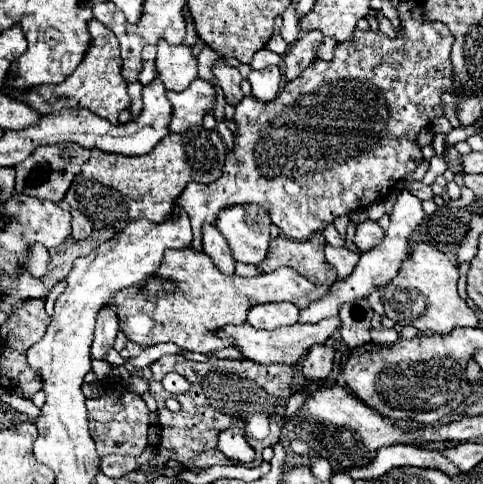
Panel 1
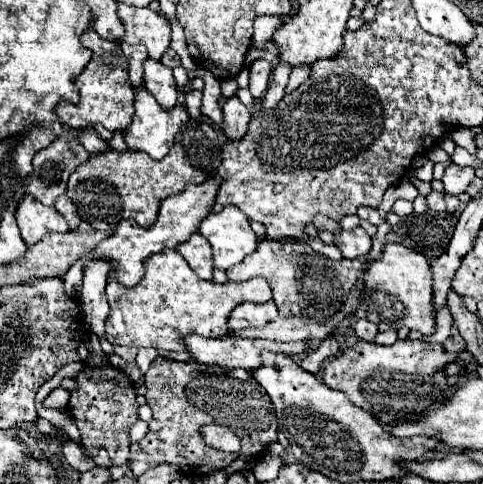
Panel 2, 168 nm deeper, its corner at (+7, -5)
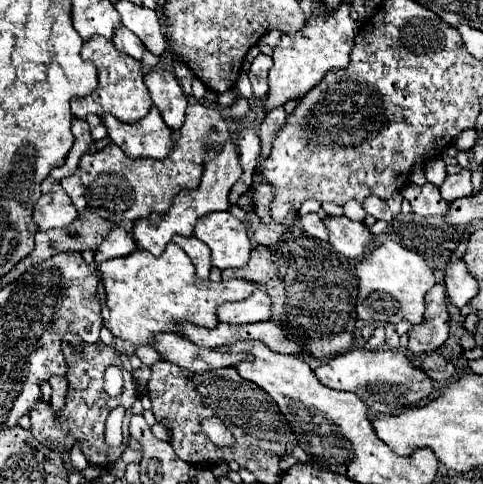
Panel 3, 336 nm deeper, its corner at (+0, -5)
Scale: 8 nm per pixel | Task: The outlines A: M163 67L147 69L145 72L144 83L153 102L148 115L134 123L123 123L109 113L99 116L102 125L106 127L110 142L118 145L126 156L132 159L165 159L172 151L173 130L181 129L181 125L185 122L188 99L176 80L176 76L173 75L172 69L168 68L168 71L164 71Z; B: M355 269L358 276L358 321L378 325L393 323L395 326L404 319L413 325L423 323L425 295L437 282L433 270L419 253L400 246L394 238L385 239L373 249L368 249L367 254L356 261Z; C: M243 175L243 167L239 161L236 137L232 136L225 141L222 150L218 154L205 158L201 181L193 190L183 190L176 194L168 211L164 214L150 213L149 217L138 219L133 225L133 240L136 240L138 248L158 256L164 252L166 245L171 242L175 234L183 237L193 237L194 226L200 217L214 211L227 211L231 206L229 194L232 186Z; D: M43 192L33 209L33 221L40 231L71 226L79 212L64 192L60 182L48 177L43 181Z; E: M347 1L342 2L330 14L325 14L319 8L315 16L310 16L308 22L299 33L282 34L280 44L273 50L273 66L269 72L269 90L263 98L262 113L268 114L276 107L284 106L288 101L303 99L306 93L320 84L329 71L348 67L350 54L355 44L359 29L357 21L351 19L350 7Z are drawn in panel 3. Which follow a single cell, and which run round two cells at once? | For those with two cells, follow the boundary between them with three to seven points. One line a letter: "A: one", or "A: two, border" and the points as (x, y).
A: two, border (153, 106), (159, 111), (163, 122), (172, 130)
B: one
C: one
D: one
E: one

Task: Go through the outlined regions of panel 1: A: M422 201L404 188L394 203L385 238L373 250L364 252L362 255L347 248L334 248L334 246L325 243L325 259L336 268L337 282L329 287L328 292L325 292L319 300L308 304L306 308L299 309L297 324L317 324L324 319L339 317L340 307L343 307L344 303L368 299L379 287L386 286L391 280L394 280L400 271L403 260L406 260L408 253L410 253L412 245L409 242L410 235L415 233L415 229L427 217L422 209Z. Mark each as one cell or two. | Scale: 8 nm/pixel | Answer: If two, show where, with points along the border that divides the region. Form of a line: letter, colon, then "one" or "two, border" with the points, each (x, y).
A: two, border (361, 255), (351, 272), (337, 280)

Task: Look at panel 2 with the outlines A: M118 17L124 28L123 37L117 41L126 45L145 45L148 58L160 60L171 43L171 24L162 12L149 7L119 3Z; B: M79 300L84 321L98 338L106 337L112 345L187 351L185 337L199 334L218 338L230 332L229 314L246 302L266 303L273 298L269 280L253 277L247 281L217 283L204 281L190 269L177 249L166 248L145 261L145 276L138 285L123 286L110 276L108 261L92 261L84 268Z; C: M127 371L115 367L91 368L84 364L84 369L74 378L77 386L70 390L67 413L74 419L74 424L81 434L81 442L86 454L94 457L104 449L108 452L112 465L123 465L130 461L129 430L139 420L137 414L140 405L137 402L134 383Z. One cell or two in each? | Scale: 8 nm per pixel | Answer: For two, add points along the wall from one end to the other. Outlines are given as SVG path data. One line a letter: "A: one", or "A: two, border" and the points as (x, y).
A: one
B: two, border (110, 276), (105, 285), (105, 296), (109, 307), (105, 324), (106, 336)
C: one

